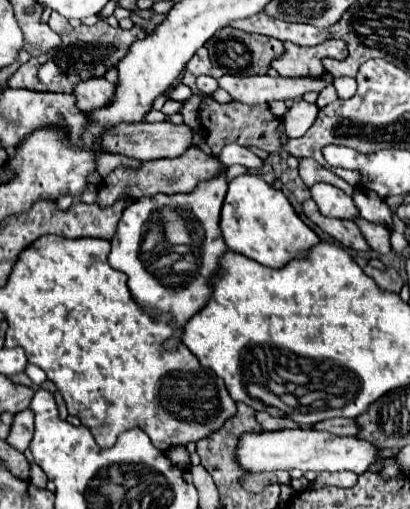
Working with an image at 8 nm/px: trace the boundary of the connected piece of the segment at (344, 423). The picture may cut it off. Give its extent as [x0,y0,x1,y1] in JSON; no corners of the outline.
[313,419,359,435]

